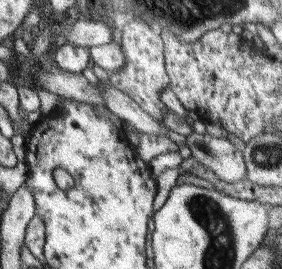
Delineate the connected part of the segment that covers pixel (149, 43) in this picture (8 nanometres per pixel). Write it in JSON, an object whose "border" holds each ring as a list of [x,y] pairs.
{"border":[[[134,17],[122,30],[122,52],[125,65],[109,76],[109,84],[133,98],[148,114],[157,118],[161,125],[163,116],[170,110],[160,101],[160,94],[169,84],[169,76],[165,69],[163,39],[160,34],[146,24],[144,19]]]}

